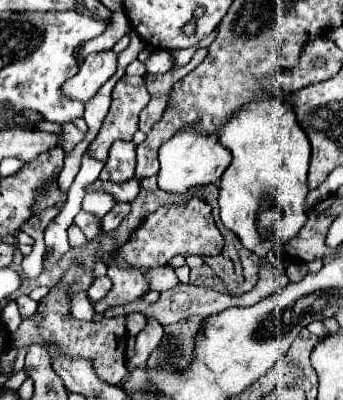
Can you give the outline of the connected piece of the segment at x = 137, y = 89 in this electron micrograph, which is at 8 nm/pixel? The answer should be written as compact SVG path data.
M122 77L112 91L112 105L104 119L104 125L88 147L88 155L98 161L108 159L110 145L116 139L132 141L138 131L138 115L148 105L150 95L142 77Z

